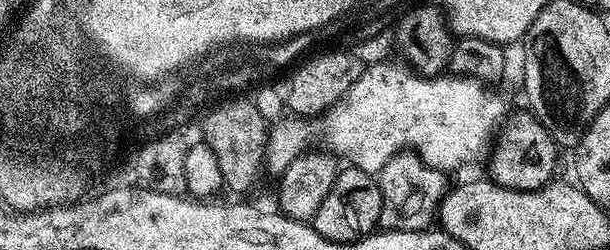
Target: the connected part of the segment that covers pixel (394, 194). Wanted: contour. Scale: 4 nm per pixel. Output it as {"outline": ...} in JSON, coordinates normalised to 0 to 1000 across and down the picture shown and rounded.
{"outline":[[[651,604],[620,704],[626,796],[621,904],[639,924],[703,920],[716,872],[721,812],[738,760],[734,716],[730,688],[700,668],[682,608]]]}

